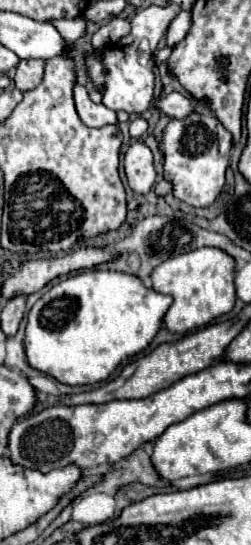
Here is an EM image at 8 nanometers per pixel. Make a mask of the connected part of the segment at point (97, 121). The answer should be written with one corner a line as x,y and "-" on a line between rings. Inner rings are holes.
76,85
74,87
74,99
76,99
76,109
84,125
88,127
104,127
104,125
116,125
116,113
108,109
106,105
96,105
90,101
86,87

